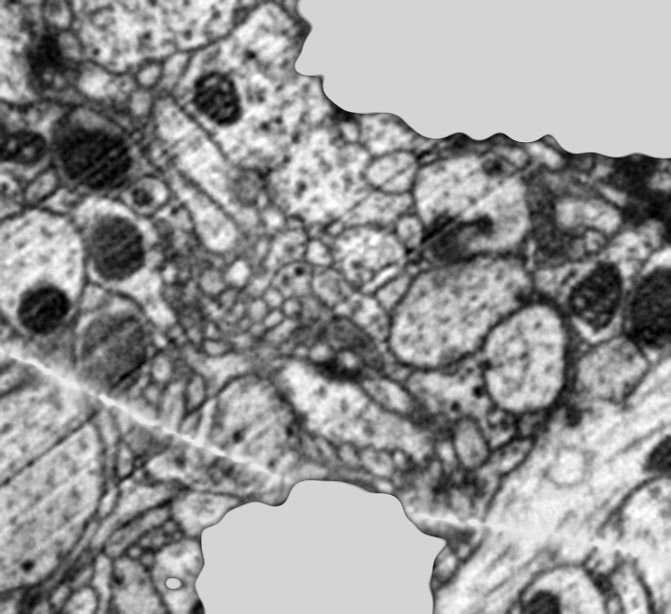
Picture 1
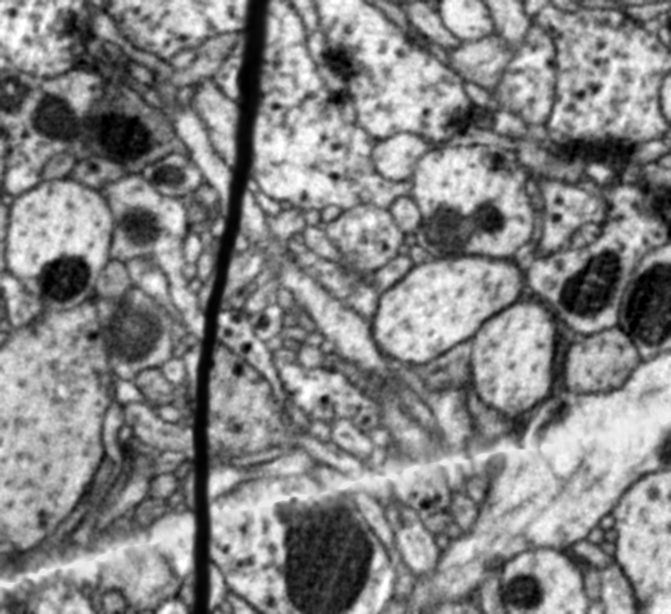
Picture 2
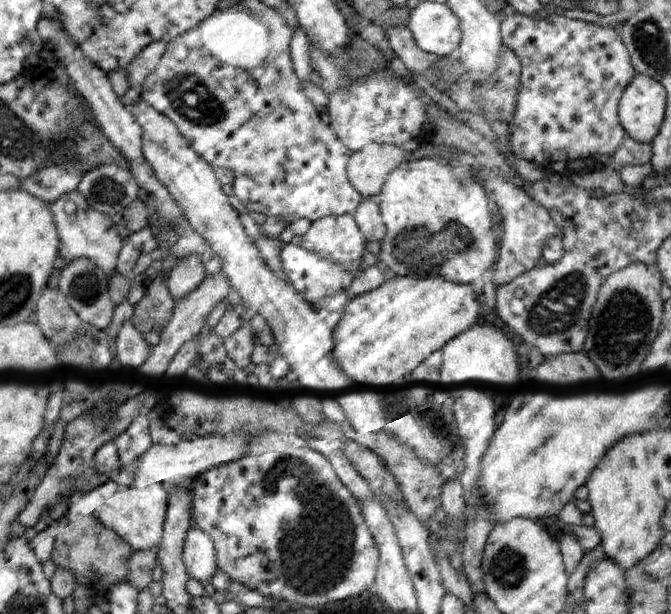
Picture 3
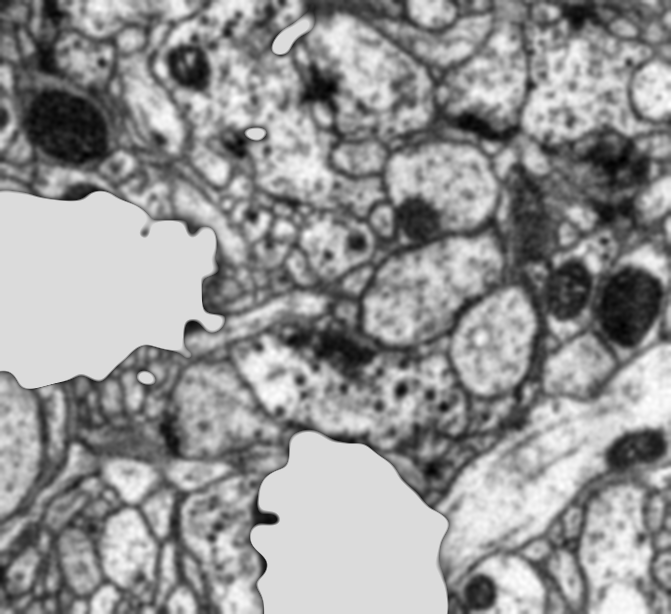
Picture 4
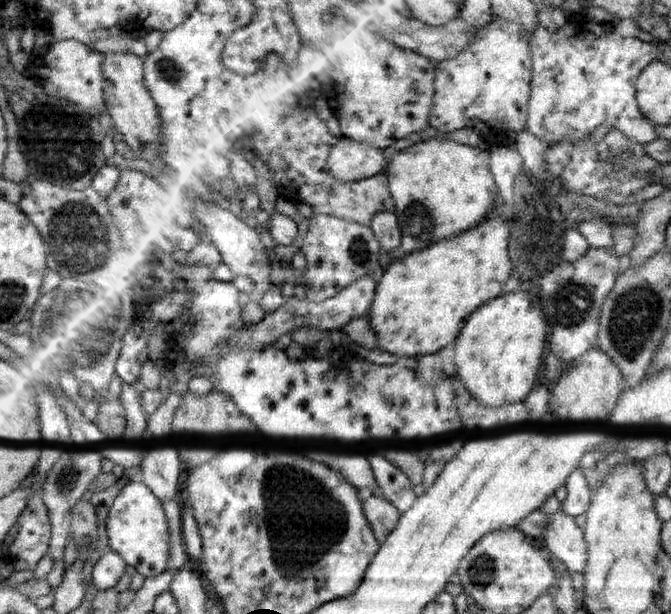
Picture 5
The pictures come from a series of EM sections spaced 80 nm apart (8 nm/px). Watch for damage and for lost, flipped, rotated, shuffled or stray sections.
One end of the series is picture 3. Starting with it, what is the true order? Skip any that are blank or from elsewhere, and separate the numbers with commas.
3, 2, 1, 4, 5

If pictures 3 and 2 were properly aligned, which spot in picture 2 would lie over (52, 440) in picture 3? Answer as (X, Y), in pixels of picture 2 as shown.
(113, 468)

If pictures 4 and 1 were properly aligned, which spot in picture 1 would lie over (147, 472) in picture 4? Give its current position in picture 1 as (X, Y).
(201, 503)

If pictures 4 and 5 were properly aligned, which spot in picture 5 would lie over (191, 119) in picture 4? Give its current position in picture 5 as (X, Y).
(186, 131)

